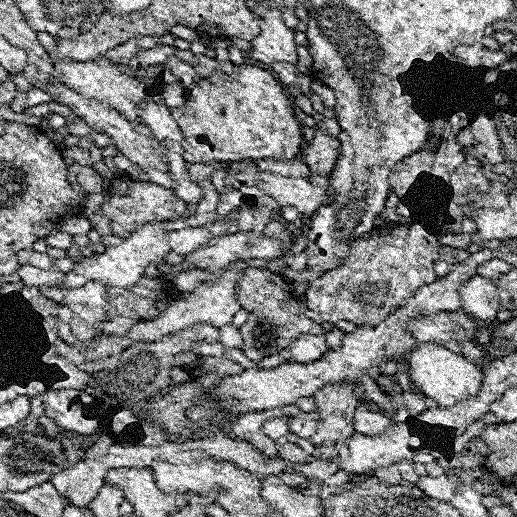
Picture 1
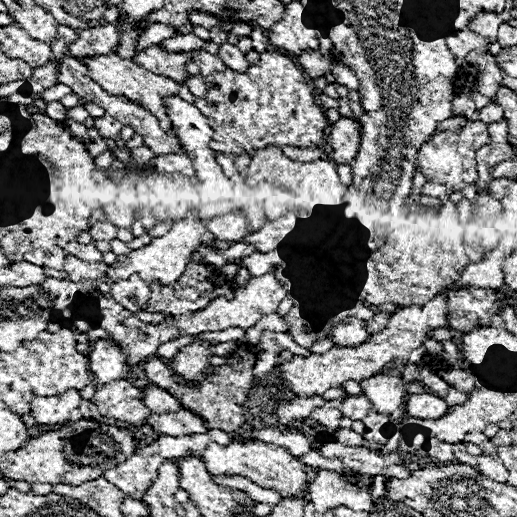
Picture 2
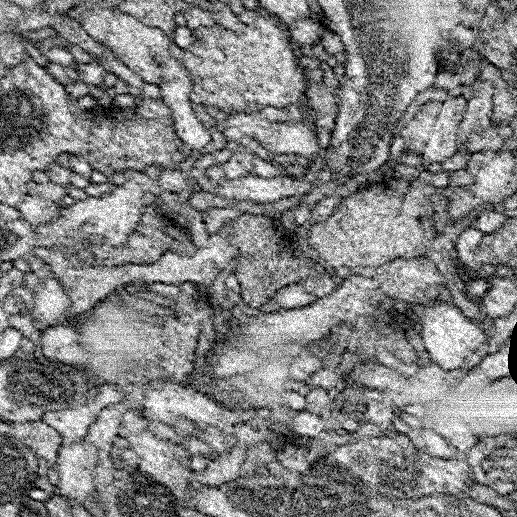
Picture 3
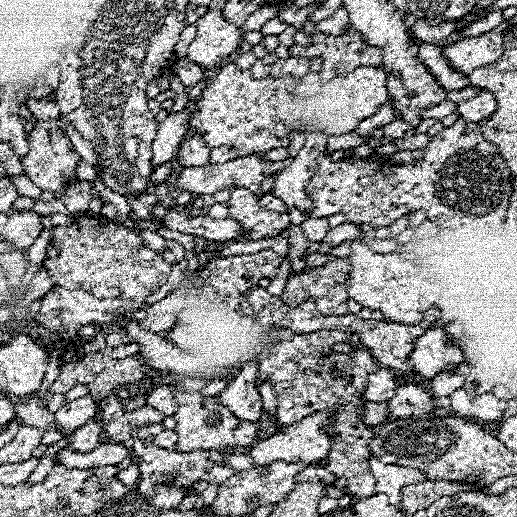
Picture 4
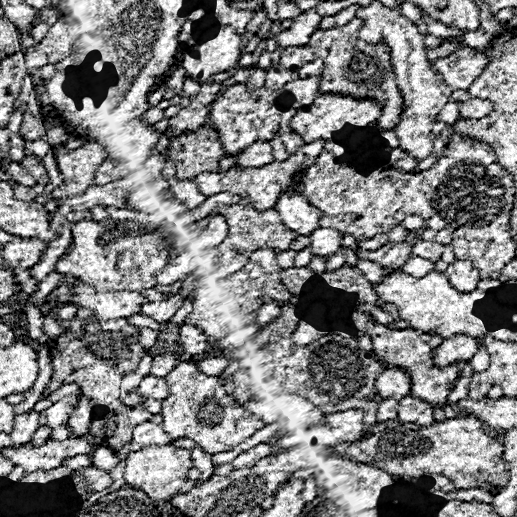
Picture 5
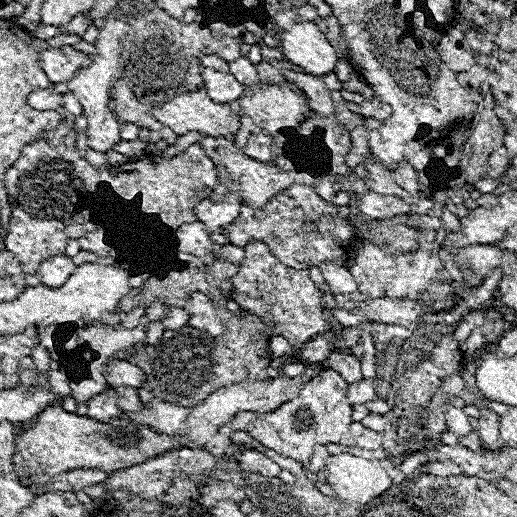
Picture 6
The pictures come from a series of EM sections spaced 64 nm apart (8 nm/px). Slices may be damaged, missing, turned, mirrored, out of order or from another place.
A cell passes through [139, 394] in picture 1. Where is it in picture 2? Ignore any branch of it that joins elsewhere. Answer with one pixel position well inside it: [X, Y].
[191, 361]

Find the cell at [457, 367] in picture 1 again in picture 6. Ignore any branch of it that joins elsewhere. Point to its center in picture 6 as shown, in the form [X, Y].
[513, 382]

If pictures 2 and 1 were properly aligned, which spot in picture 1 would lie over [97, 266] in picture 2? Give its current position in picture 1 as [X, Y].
[51, 273]

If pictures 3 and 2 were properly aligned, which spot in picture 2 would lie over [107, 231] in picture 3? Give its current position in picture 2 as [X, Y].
[153, 284]

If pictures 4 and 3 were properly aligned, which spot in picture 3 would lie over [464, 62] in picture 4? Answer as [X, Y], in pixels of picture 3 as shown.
[32, 2]

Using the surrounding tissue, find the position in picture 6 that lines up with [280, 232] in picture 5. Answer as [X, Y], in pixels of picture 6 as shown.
[239, 225]

